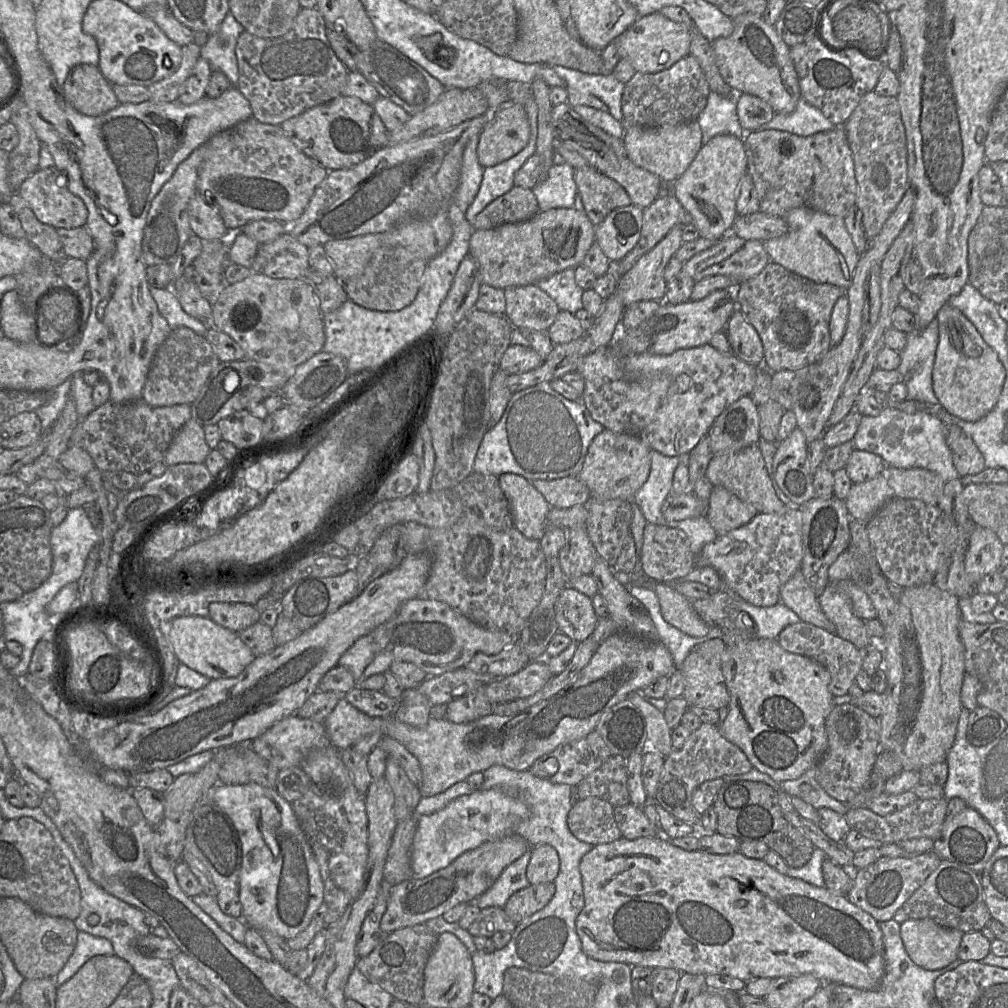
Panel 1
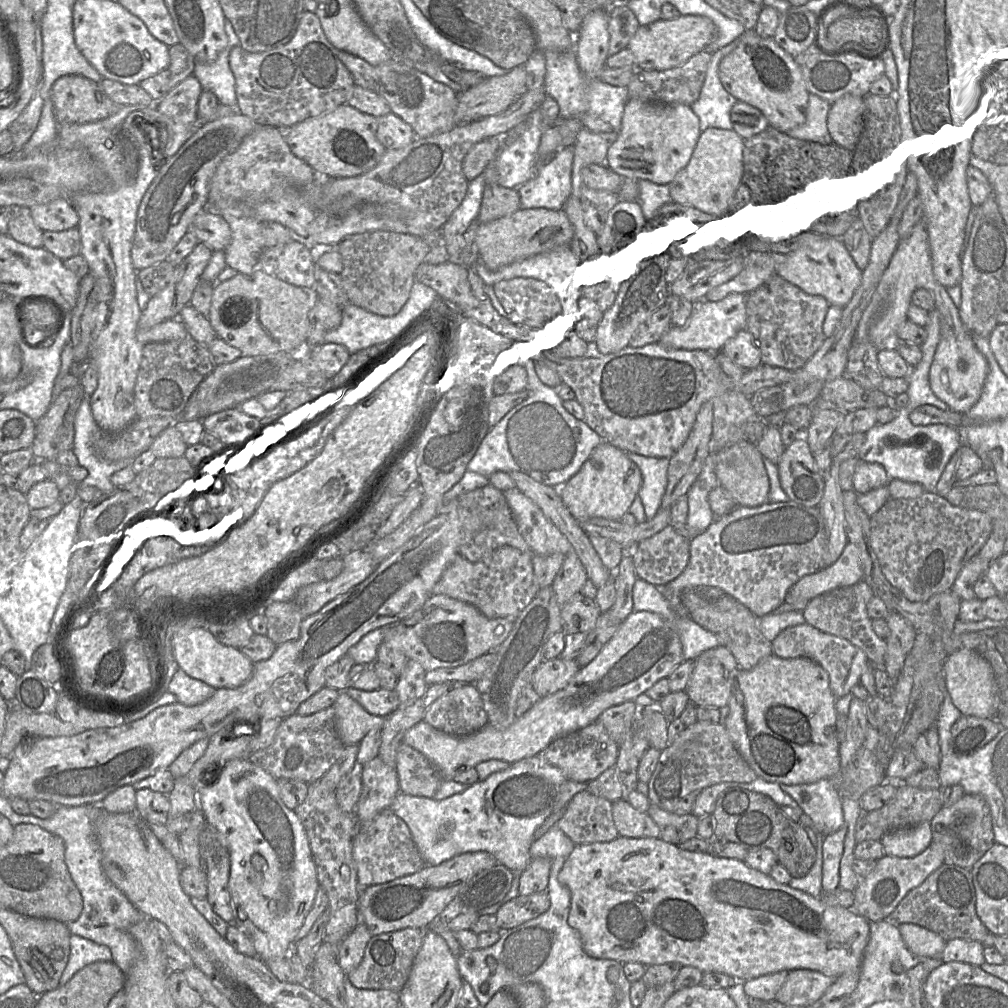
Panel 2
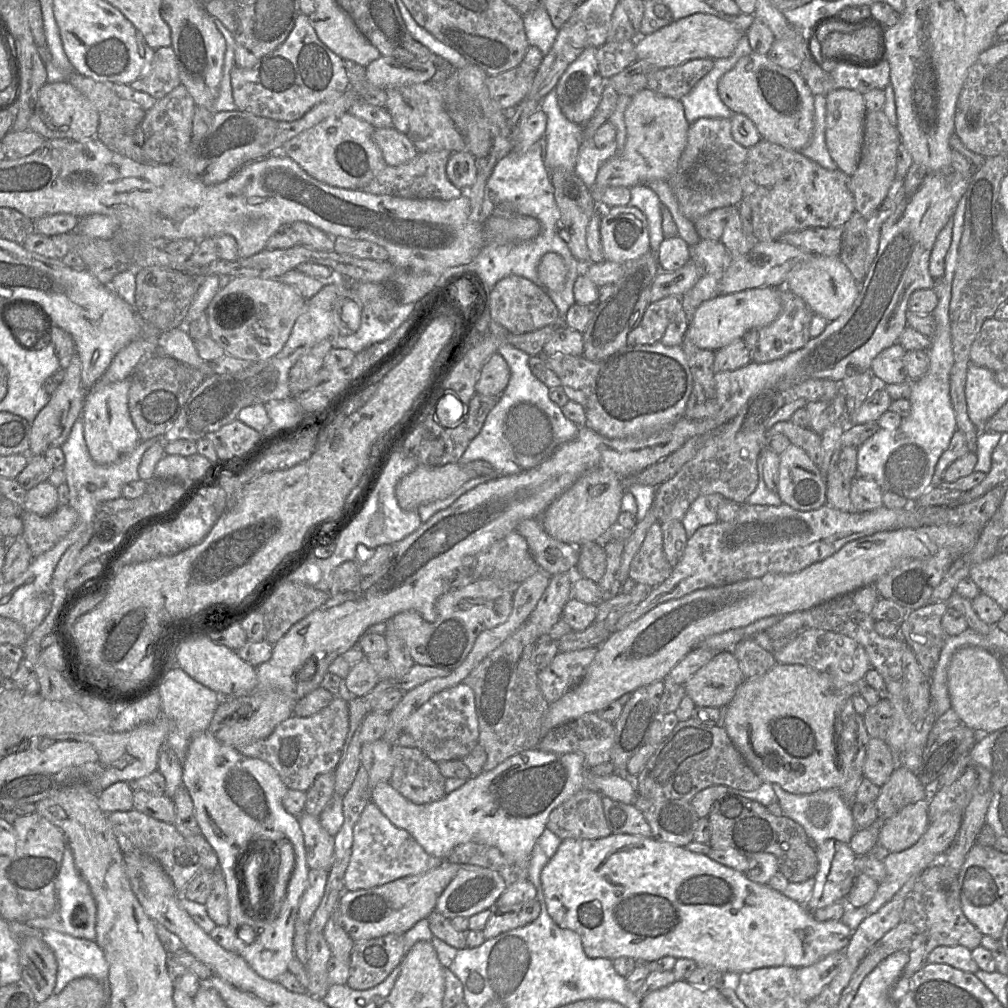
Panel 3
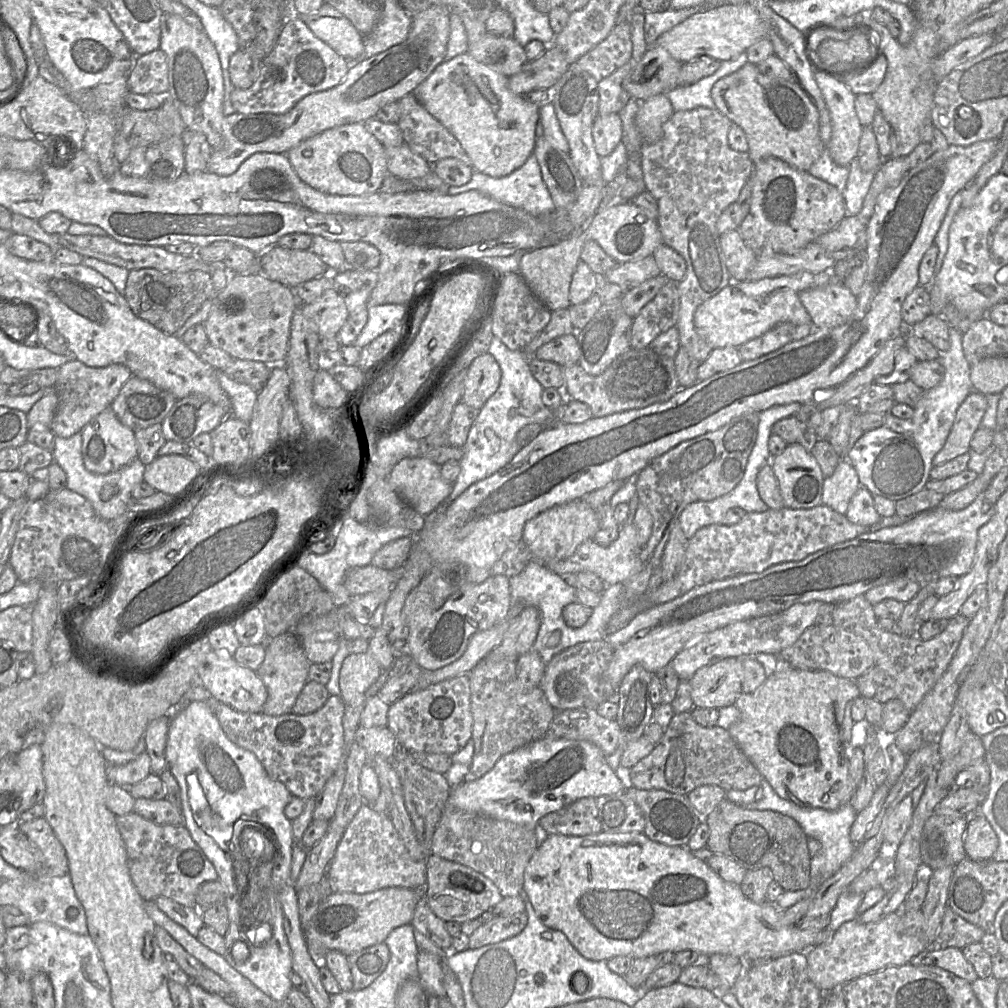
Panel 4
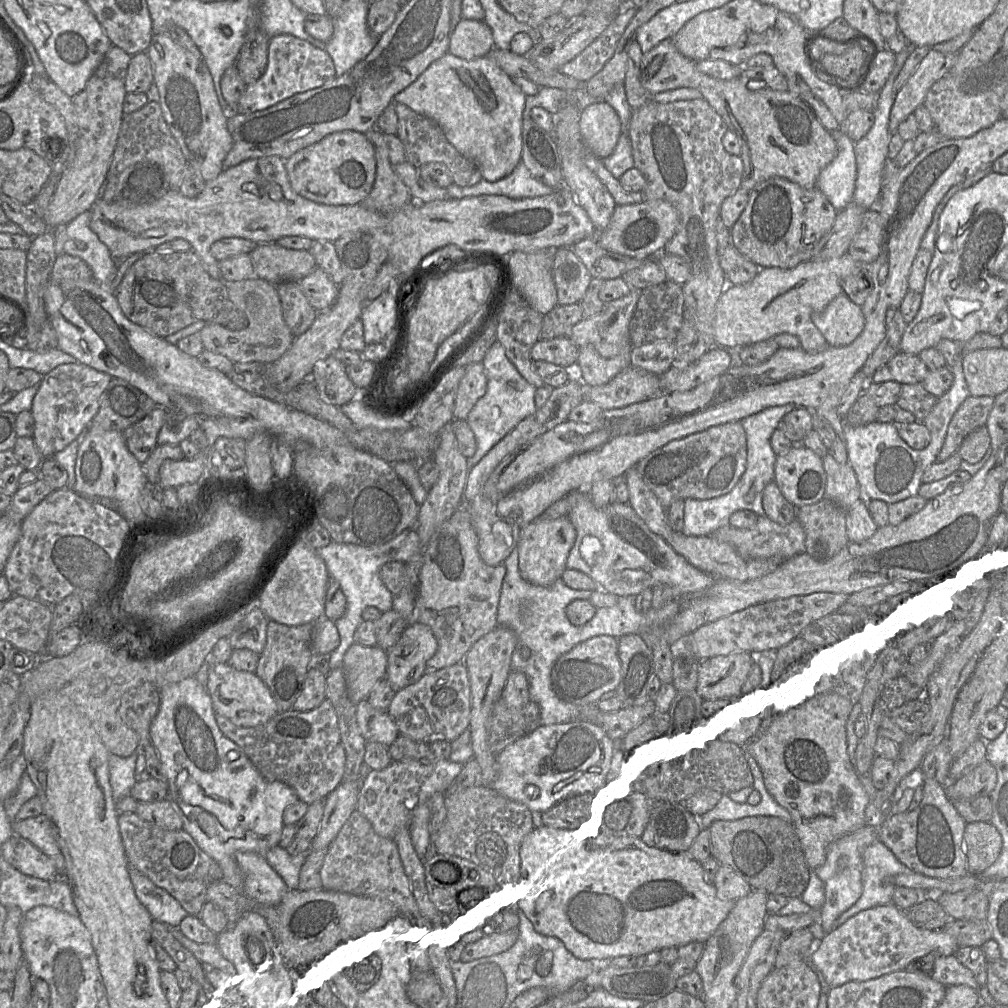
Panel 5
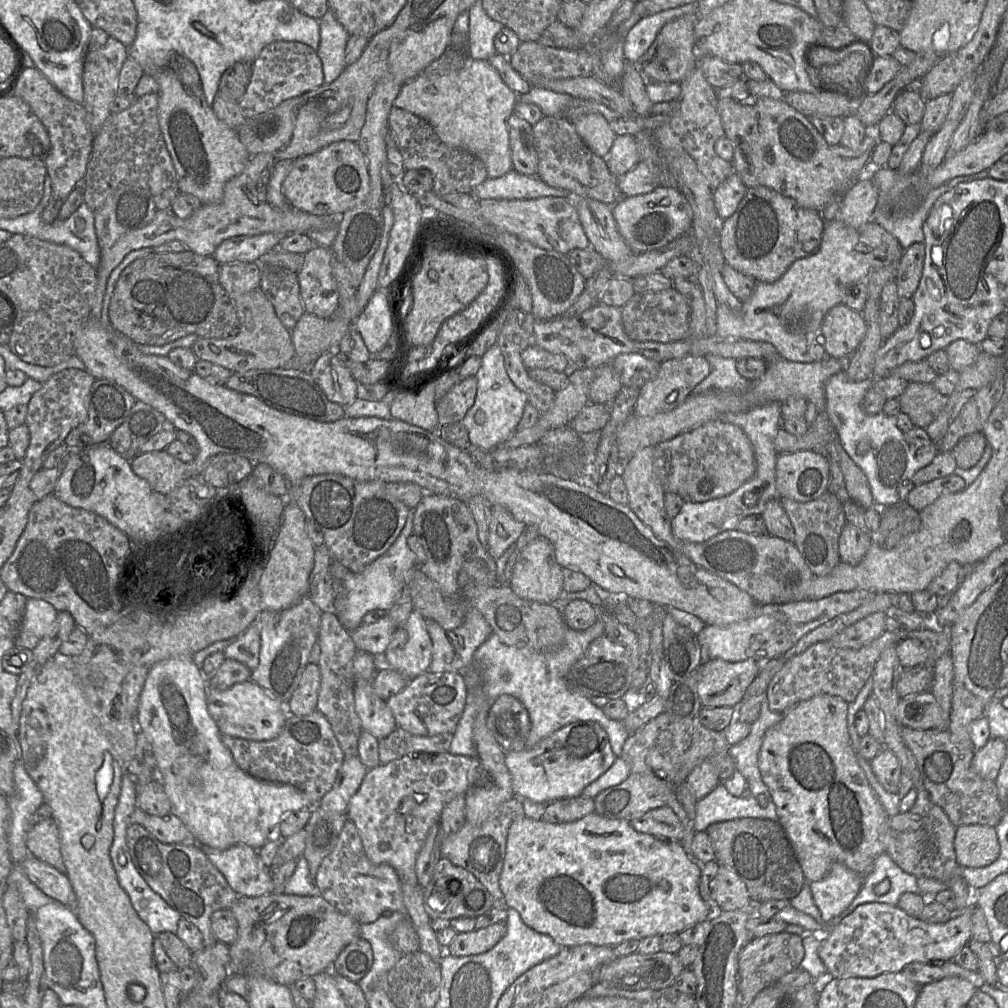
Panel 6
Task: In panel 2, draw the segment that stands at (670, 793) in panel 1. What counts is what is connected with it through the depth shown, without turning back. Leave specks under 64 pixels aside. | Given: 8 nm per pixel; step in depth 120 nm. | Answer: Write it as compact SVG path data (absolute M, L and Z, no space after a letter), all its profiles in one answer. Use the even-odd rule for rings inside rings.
M700 722L686 728L661 751L657 766L649 780L647 798L661 809L684 815L692 813L700 792L720 782L749 783L757 774L739 754L724 725Z

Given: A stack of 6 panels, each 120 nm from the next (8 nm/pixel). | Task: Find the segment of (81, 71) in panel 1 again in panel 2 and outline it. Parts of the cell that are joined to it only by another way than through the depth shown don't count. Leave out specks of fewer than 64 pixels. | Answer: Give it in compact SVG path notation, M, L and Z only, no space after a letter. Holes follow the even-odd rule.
M81 75L60 77L51 90L58 126L64 123L84 124L112 115L112 100L97 83Z

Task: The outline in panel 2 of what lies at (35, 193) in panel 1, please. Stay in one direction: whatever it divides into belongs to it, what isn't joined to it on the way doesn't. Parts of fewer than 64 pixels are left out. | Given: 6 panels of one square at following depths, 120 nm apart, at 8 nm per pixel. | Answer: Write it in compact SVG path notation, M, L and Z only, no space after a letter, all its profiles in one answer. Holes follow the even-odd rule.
M58 198L30 208L35 225L45 231L65 231L78 228L79 215L71 199Z

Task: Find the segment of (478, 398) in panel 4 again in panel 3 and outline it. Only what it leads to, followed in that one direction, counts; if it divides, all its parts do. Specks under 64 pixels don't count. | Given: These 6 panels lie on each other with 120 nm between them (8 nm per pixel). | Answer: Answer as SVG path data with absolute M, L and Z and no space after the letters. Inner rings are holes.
M494 353L484 364L476 383L476 393L486 396L500 396L506 389L511 370L499 353Z

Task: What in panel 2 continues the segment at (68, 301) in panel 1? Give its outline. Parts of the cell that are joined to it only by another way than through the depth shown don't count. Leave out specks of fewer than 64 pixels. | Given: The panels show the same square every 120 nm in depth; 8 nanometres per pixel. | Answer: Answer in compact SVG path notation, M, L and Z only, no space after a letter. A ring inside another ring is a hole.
M50 300L25 303L21 307L23 340L31 347L42 347L64 322L61 307Z

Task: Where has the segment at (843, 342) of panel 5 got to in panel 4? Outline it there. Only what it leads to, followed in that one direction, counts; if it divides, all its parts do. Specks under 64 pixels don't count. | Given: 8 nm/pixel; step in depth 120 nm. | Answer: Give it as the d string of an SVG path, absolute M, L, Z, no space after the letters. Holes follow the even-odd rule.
M837 280L804 290L799 298L816 329L828 329L845 323L858 304L857 296Z

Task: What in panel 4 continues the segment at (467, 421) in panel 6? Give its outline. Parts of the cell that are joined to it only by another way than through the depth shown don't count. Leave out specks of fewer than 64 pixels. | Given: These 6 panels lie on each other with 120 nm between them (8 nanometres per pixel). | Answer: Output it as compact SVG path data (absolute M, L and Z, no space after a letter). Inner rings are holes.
M493 337L488 353L494 356L501 369L501 380L496 392L485 402L478 411L472 424L464 447L464 455L459 461L460 473L453 483L453 489L446 502L452 503L460 494L472 484L487 478L505 467L524 446L518 441L518 432L531 424L550 426L555 419L555 411L547 407L542 401L545 389L532 375L529 368L529 356L524 351L508 348L499 338Z

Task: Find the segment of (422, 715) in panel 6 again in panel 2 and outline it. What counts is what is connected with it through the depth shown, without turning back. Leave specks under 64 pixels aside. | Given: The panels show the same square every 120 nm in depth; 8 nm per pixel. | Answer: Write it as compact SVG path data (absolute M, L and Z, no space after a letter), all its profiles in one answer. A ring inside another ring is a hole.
M472 683L452 684L450 689L436 699L426 710L423 721L435 729L455 737L470 735L488 724L488 716L478 689Z

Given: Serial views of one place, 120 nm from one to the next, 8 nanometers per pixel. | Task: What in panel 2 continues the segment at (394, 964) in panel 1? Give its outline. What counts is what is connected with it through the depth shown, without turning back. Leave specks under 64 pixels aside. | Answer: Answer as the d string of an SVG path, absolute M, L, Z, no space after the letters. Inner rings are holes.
M428 927L404 928L372 936L360 964L347 974L347 980L360 989L391 990L400 993L409 978L414 959L428 930Z

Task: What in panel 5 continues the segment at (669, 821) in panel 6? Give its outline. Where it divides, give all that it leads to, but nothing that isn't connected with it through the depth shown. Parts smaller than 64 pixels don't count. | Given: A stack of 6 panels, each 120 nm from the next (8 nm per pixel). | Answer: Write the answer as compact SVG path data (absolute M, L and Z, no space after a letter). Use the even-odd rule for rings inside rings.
M651 794L645 828L640 837L648 846L688 850L699 831L698 817L687 809L683 799L668 799Z

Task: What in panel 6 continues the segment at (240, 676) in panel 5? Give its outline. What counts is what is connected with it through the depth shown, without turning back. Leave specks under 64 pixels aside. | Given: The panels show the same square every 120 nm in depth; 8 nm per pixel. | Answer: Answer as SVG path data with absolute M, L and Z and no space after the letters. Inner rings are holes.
M251 679L235 684L226 690L207 688L206 683L206 699L208 712L216 722L220 733L236 738L253 741L272 740L279 735L287 718L287 708Z

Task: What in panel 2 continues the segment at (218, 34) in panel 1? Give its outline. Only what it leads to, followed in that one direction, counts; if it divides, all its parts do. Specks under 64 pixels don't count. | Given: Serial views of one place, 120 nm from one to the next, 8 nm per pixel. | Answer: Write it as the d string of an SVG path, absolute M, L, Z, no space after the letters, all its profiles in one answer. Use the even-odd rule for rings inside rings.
M228 19L224 21L224 31L228 43L210 63L195 63L193 74L201 84L203 91L215 94L219 104L237 108L235 78L229 66L232 48L239 45L239 39Z

